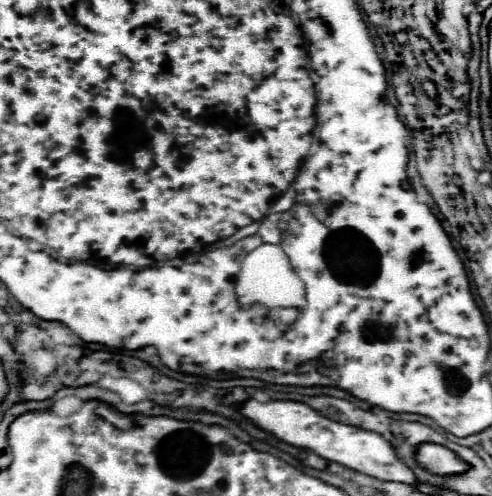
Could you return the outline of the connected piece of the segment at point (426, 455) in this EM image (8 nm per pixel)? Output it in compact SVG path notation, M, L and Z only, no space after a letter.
M430 443L418 447L416 461L428 471L440 473L440 475L454 475L454 473L462 473L468 469L468 465L460 461L450 449L442 445L430 445Z

